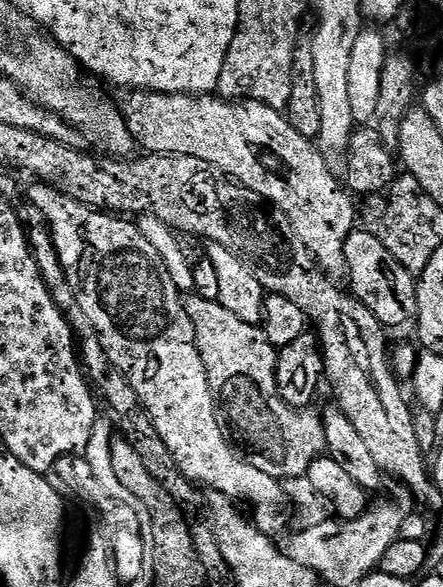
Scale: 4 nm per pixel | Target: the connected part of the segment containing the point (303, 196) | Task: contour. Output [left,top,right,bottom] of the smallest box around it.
[120,90,356,281]

